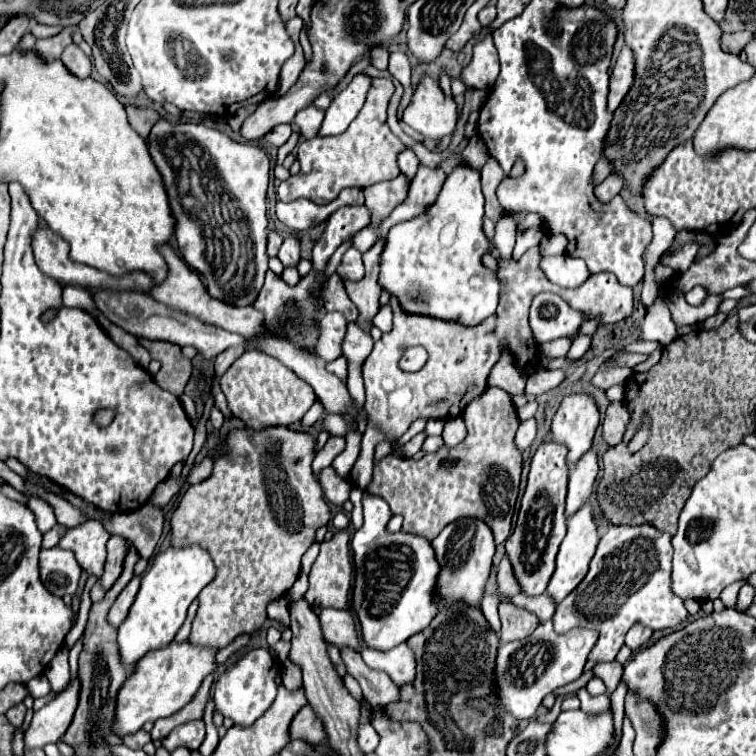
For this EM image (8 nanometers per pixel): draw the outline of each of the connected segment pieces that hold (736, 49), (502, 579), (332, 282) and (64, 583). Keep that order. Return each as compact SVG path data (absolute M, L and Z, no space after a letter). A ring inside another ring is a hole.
M747 31L723 33L723 35L721 35L721 49L723 49L725 53L731 53L731 55L741 53L743 47L745 47L745 43L747 43L749 39L751 39L751 33L747 33Z
M507 555L503 557L497 568L497 585L499 585L499 593L503 597L513 597L521 591L517 579L515 579L512 566Z
M333 273L329 277L329 289L325 289L325 309L343 313L349 323L359 321L359 311L353 305L353 301L349 301L347 293L343 291L343 283L341 283L341 277L337 273Z
M53 547L53 549L41 549L39 573L41 583L47 587L47 591L51 591L57 597L63 597L73 595L77 591L81 567L71 551Z

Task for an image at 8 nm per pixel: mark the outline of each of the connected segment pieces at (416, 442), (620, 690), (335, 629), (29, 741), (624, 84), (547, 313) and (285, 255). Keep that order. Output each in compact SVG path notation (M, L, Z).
M419 433L419 435L415 435L409 443L405 443L405 447L403 447L403 453L401 453L401 457L413 457L419 449L421 449L421 445L423 445L423 441L425 441L425 433Z
M619 681L617 689L611 693L611 708L615 713L615 733L617 735L617 743L621 740L622 724L623 724L623 699L627 693L627 683Z
M323 609L319 615L321 627L323 627L323 635L325 641L331 645L337 645L339 651L349 647L355 651L361 651L361 641L357 635L357 625L355 619L351 617L349 611L341 611L341 609Z
M77 677L63 693L59 693L33 715L33 721L25 733L27 747L45 747L49 743L57 743L63 737L77 709L79 691L81 681Z
M623 47L613 73L611 73L611 85L609 85L609 111L613 113L625 95L629 93L631 85L635 79L635 61L633 61L633 51L629 47Z
M539 293L531 303L529 327L537 345L559 337L571 337L583 323L583 315L573 311L559 295Z
M293 235L285 237L285 241L283 241L277 257L281 259L283 267L297 267L299 261L301 261L301 257L299 257L299 239L293 237Z

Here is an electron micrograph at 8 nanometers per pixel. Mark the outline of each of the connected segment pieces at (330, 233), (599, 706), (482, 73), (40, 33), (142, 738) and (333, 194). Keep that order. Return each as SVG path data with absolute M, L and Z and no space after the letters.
M357 205L341 207L339 211L335 211L327 219L327 225L325 225L325 231L323 231L321 239L313 247L313 271L323 273L331 255L335 253L335 249L347 237L355 235L357 231L361 231L369 223L371 223L371 213L363 205L361 207L357 207Z
M579 689L577 697L581 701L581 709L587 713L601 713L605 709L609 709L609 697L607 695L599 695L599 697L591 697L587 693L587 689Z
M487 35L483 41L475 43L473 59L463 69L463 83L467 83L473 89L489 91L497 75L499 75L499 57L491 35Z
M32 24L29 31L36 37L36 39L42 39L54 36L61 31L61 27L58 26L48 26L43 24Z
M139 729L137 733L125 735L125 739L123 739L123 741L125 741L125 745L127 745L127 747L131 747L131 749L143 749L143 745L151 741L151 735L149 735L147 731Z
M373 77L373 83L367 91L367 99L355 121L349 129L337 137L313 137L305 139L299 145L297 159L301 163L301 173L289 177L277 187L279 201L295 201L305 197L317 205L327 205L337 199L341 189L359 187L365 189L373 183L395 179L401 171L397 167L397 155L405 149L405 145L391 133L387 125L387 105L395 87L391 79Z

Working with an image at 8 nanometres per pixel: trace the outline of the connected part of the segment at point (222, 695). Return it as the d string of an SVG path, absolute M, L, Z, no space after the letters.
M255 649L219 677L219 681L213 685L213 701L217 709L225 717L231 717L237 725L251 725L275 701L277 685L281 685L281 665L277 663L275 667L275 659L267 649Z

